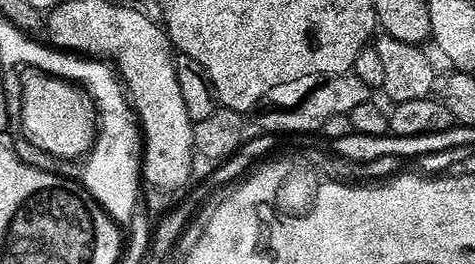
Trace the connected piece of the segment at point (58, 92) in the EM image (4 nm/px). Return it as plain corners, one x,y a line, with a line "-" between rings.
35,67
20,72
21,119
36,148
63,159
82,158
93,146
97,134
97,115
90,98
70,80
57,78

